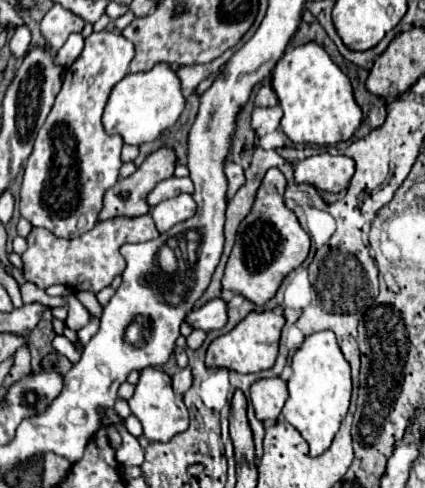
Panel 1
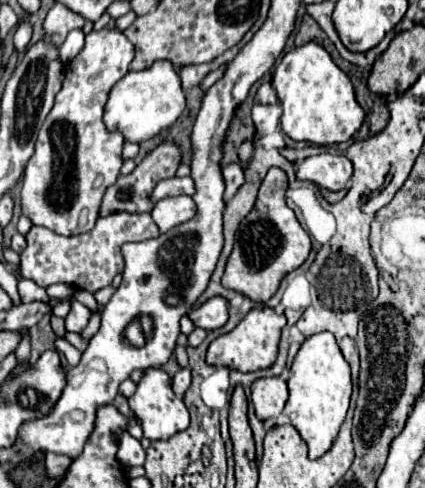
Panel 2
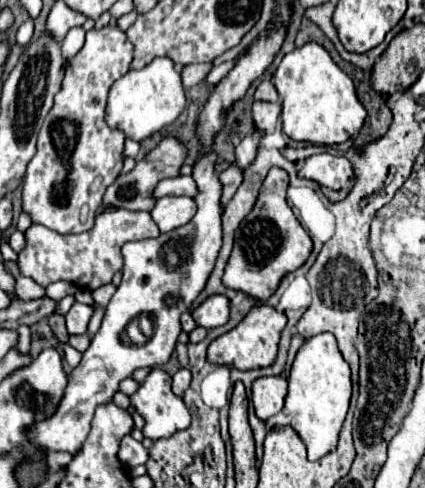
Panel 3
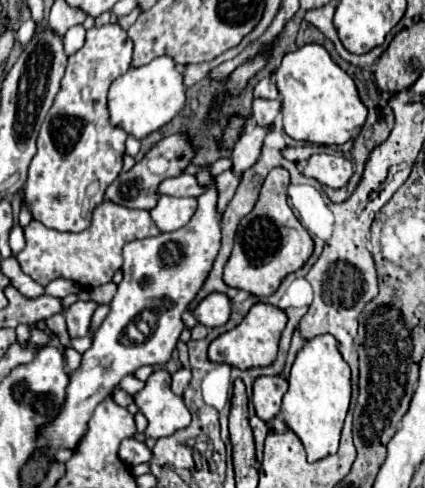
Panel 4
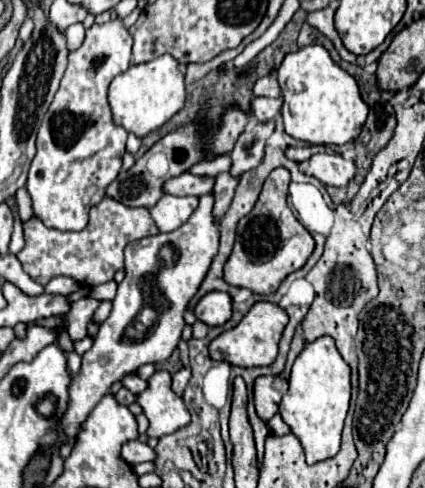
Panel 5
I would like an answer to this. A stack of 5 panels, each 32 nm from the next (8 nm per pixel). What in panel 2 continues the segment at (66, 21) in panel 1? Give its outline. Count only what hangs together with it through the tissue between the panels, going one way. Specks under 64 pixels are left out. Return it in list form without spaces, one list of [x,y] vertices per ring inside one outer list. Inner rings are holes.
[[[56,2],[44,20],[44,32],[52,44],[60,46],[64,42],[66,34],[74,28],[82,28],[84,22],[86,20],[82,16],[76,16],[76,12],[72,12],[70,8],[64,8],[64,4]]]

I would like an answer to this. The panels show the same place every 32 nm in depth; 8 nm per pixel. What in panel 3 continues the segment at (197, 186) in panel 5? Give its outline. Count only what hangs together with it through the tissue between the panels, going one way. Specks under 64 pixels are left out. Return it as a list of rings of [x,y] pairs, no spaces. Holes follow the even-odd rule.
[[[174,176],[174,178],[166,178],[162,180],[156,190],[154,190],[156,198],[162,196],[196,196],[196,182],[192,180],[192,176]]]

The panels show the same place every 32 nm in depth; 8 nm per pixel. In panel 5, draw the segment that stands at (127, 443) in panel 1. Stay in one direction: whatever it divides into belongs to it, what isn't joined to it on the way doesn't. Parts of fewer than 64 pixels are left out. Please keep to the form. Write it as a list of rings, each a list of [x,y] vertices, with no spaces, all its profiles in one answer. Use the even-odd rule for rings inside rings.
[[[132,440],[132,442],[124,444],[124,448],[122,448],[122,458],[124,458],[130,466],[136,466],[136,464],[140,464],[140,462],[154,460],[154,458],[156,458],[156,450],[150,448],[148,444],[140,442],[140,440]]]

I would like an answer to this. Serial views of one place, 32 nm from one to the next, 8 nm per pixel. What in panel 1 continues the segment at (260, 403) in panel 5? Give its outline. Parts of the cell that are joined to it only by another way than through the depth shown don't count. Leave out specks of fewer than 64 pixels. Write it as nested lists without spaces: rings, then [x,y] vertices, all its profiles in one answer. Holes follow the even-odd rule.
[[[280,376],[256,380],[250,386],[250,400],[258,420],[276,420],[282,412],[284,402],[288,400],[286,382]]]

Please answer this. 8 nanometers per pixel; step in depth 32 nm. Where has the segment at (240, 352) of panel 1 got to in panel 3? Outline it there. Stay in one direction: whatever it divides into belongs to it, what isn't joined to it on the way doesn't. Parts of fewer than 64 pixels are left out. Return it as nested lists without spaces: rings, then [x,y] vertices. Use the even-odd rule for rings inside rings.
[[[258,304],[244,316],[244,320],[236,328],[218,336],[208,346],[208,360],[212,364],[228,364],[238,370],[270,366],[276,360],[278,340],[280,340],[280,332],[284,330],[284,326],[286,326],[286,316],[282,312],[278,312],[276,308],[268,304]]]

